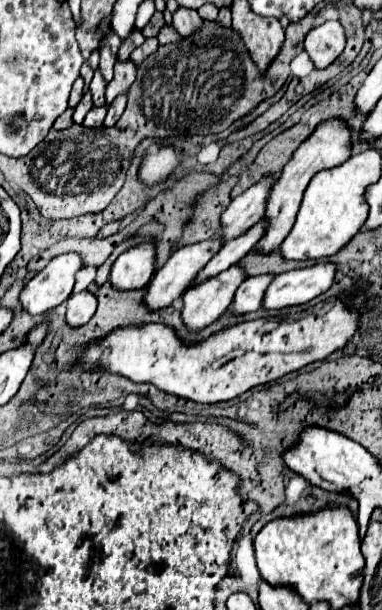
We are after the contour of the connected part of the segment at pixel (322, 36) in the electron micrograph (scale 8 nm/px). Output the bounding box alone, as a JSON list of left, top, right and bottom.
[305,20,345,68]

